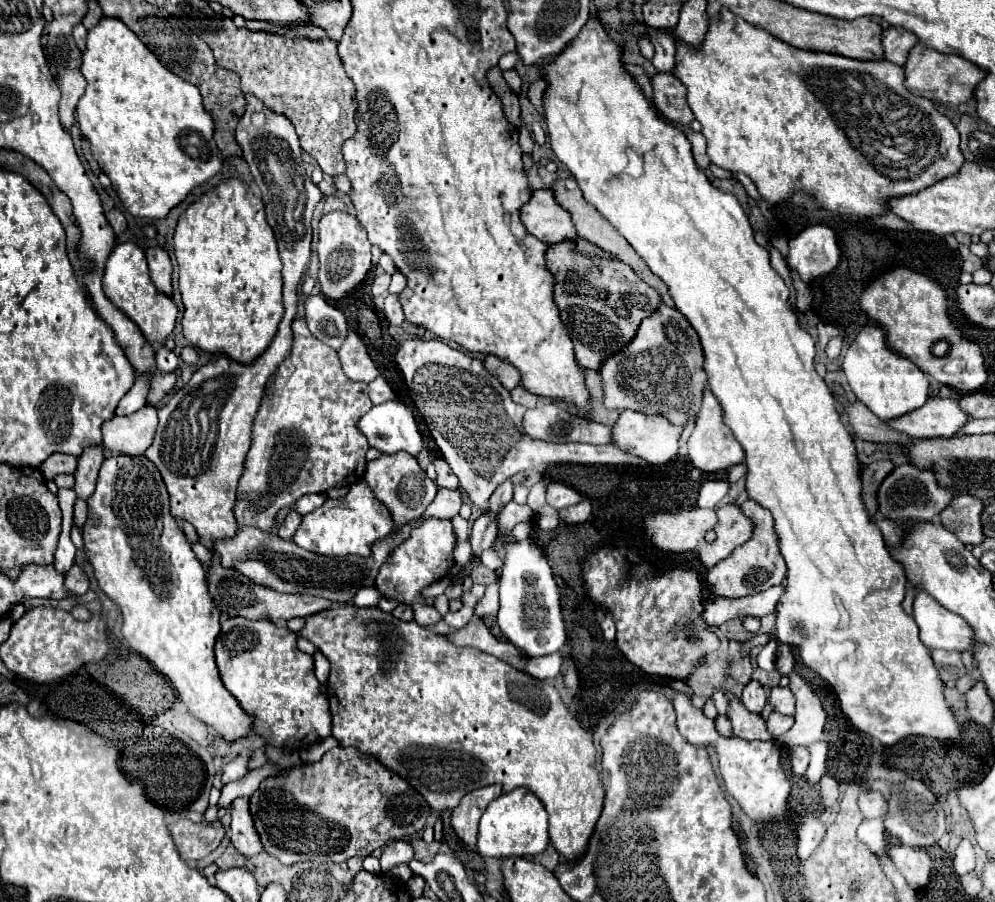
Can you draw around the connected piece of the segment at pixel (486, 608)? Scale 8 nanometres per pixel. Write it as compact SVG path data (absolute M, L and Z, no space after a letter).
M492 582L488 588L486 588L486 594L482 596L482 600L478 602L476 606L476 614L478 616L486 616L486 614L492 614L496 616L496 612L499 610L499 584L498 582Z

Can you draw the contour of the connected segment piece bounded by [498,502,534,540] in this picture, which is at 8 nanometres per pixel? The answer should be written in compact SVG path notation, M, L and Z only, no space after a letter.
M510 502L508 506L502 508L500 518L498 518L498 530L506 530L506 540L512 540L512 528L518 522L530 522L534 516L530 506L520 506L516 502Z

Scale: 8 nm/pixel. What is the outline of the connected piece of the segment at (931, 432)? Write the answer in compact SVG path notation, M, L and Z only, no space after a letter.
M928 398L922 408L888 420L888 426L910 438L950 438L960 432L966 420L968 416L956 400Z

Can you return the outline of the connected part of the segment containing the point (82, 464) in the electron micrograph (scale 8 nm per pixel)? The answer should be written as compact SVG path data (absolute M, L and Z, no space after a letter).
M88 446L80 456L78 456L78 466L76 466L76 472L74 472L74 478L76 478L76 484L74 484L74 490L80 498L88 498L92 492L94 492L94 486L96 486L96 478L98 478L98 470L100 470L100 464L104 460L104 454L102 454L102 446Z

